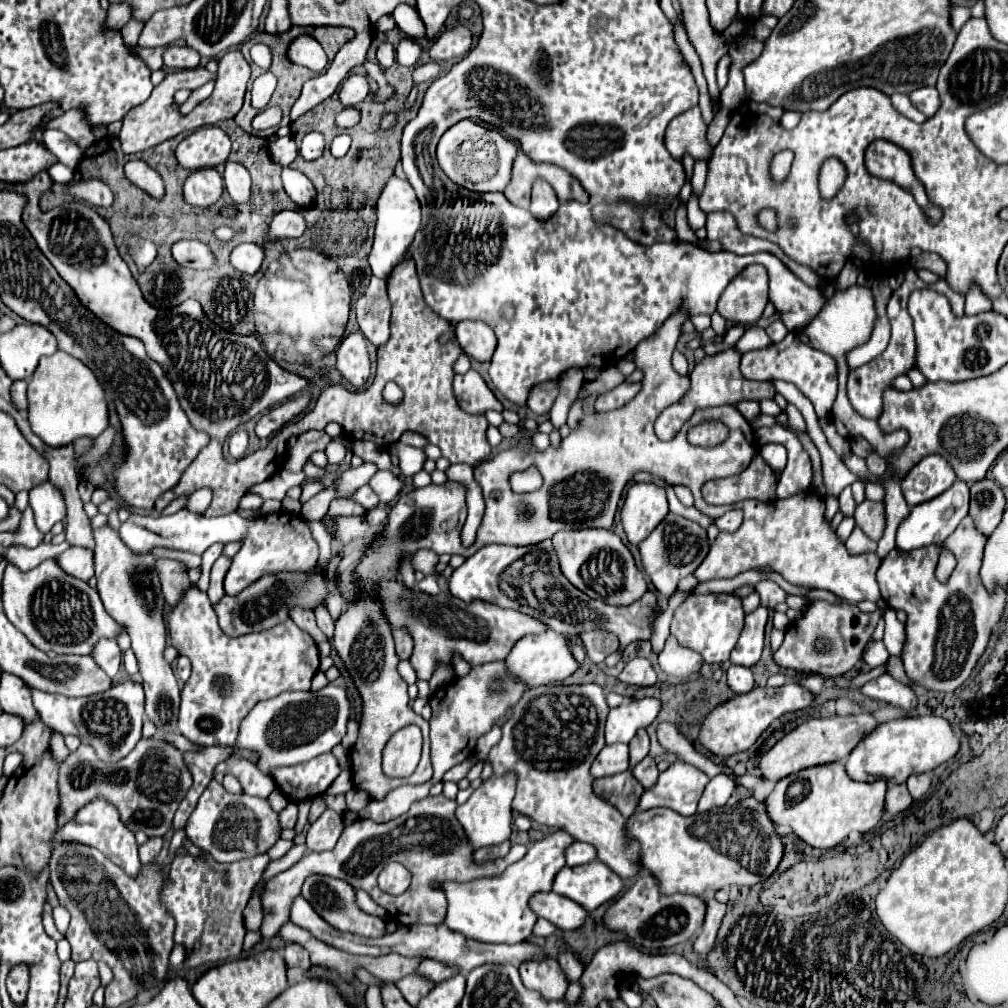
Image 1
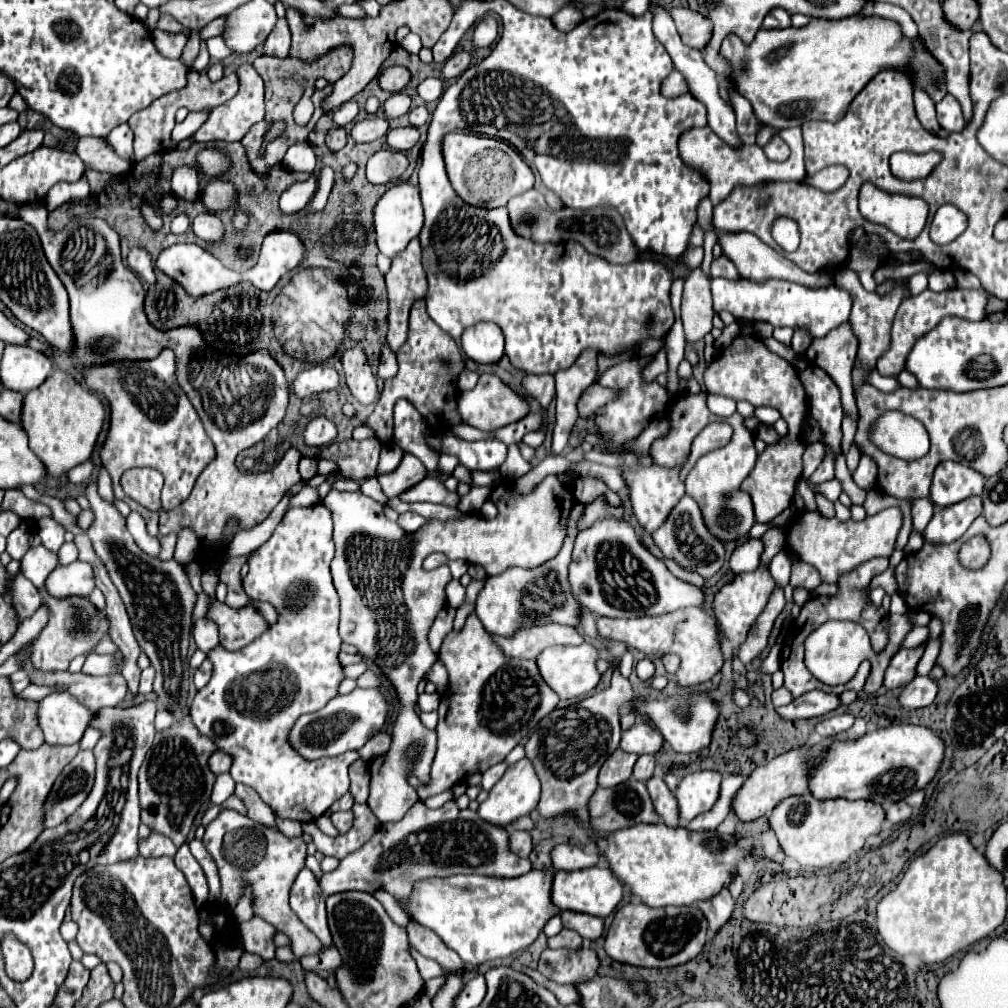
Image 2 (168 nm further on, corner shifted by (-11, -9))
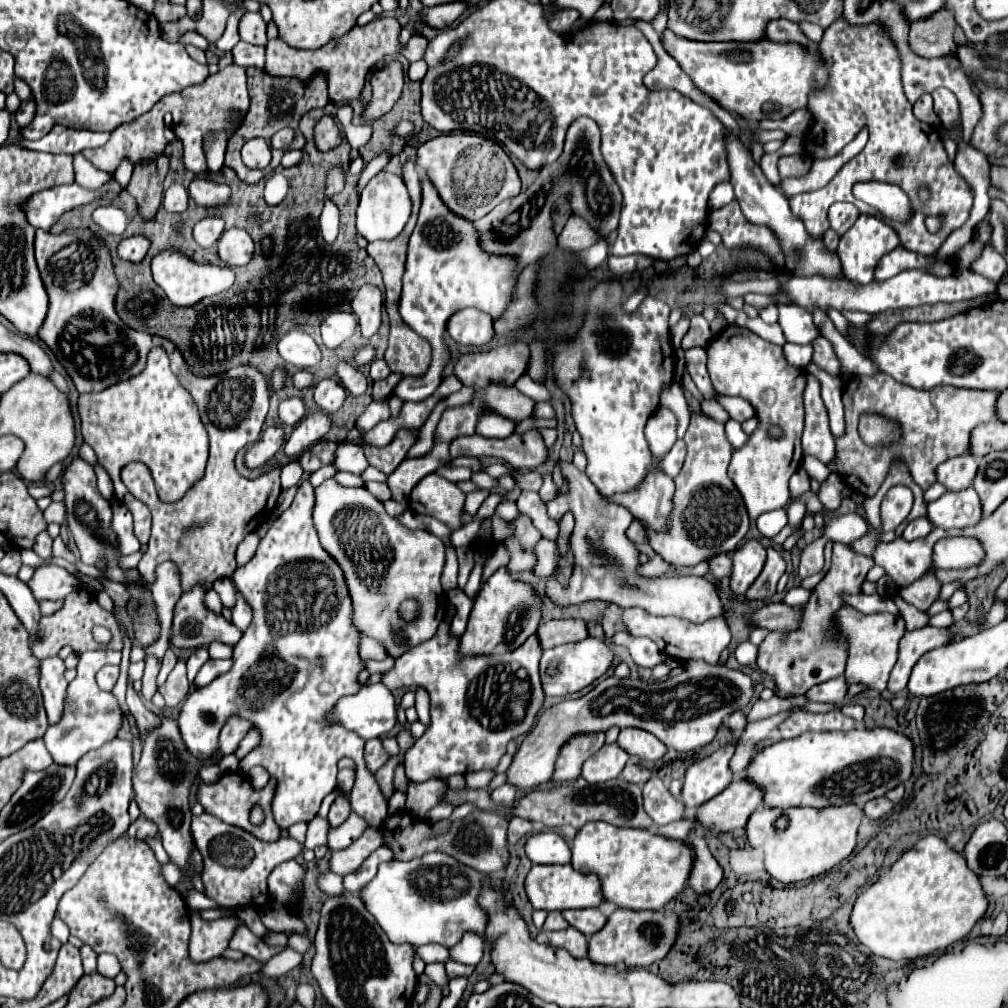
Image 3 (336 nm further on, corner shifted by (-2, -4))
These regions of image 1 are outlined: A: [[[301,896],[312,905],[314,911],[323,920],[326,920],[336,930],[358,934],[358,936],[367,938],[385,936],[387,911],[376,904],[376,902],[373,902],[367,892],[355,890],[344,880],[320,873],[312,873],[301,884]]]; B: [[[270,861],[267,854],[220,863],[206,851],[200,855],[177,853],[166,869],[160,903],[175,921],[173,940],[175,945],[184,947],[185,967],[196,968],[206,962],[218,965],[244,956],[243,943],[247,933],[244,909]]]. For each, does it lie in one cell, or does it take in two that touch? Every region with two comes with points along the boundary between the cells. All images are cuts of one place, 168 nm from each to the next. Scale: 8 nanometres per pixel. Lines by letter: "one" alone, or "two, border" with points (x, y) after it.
A: two, border (356, 890), (354, 892), (355, 902), (367, 913), (385, 919)
B: one

